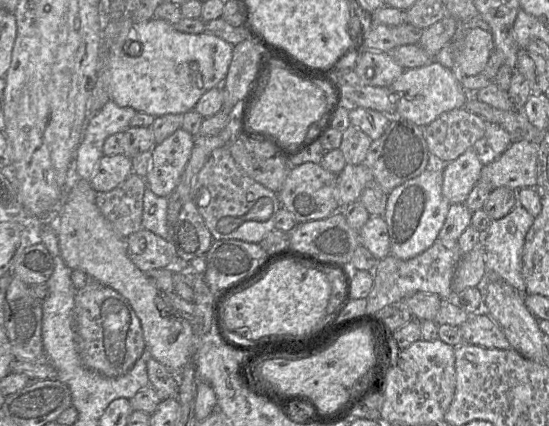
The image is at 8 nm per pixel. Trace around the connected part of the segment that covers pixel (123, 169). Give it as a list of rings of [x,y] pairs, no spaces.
[[[124,154],[105,156],[103,155],[90,181],[92,188],[97,192],[108,192],[133,173],[132,159]]]

